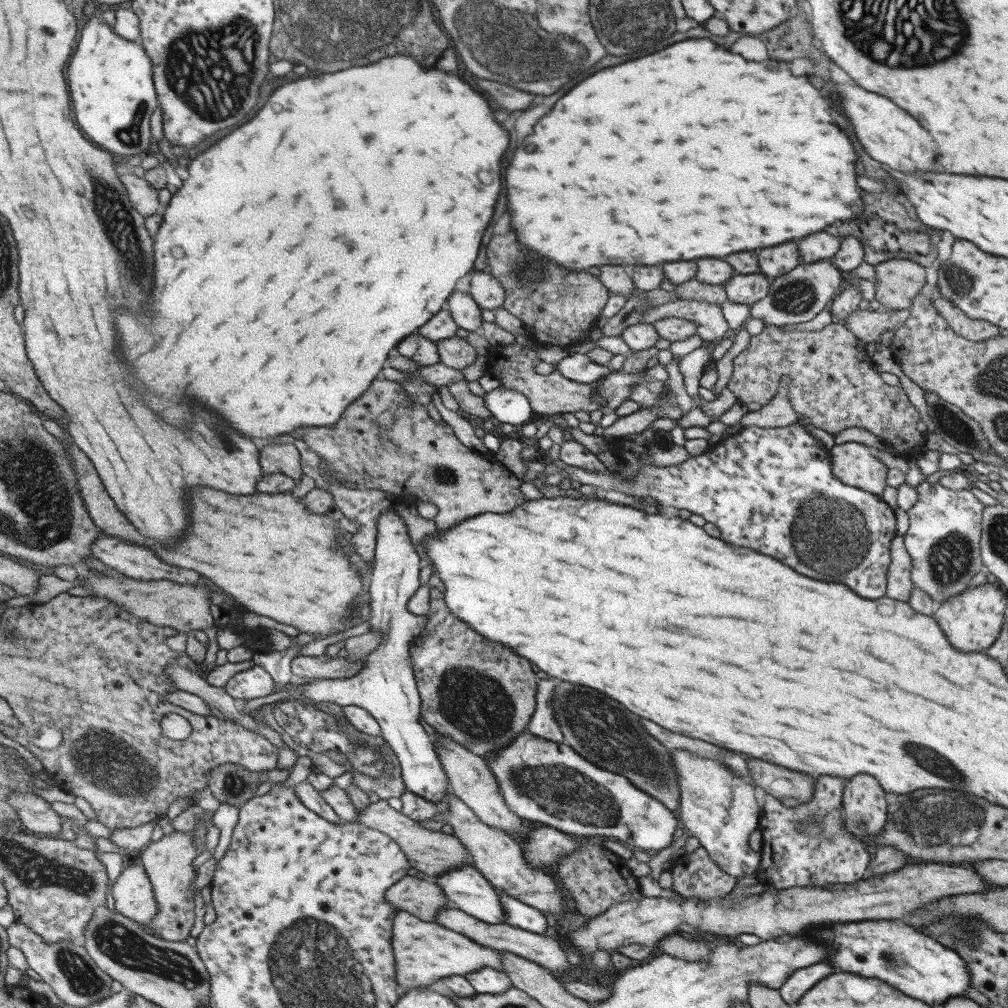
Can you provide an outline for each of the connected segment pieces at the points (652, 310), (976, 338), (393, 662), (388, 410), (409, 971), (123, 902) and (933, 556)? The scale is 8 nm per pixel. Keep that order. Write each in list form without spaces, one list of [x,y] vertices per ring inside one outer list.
[[[702,300],[669,301],[649,307],[642,314],[642,322],[652,324],[662,318],[682,318],[696,326],[696,334],[703,343],[713,345],[725,336],[728,324],[723,318],[719,304],[709,304]]]
[[[937,286],[934,288],[935,291],[933,291],[933,295],[930,298],[932,305],[938,312],[938,316],[946,320],[949,328],[952,328],[955,334],[973,342],[981,342],[982,340],[999,336],[999,328],[995,328],[991,324],[983,324],[977,319],[967,318],[965,313],[961,312],[938,293]]]
[[[385,510],[379,517],[377,525],[378,539],[376,556],[368,585],[370,607],[372,616],[366,628],[375,633],[382,633],[381,644],[365,659],[364,667],[359,674],[348,679],[313,679],[308,683],[300,684],[298,690],[300,697],[305,698],[310,704],[313,702],[335,702],[340,706],[359,706],[368,710],[382,726],[382,738],[390,745],[401,766],[401,772],[407,790],[422,796],[425,800],[438,803],[445,800],[451,790],[450,780],[446,770],[443,769],[439,759],[438,749],[433,745],[433,737],[423,728],[419,716],[422,716],[423,700],[416,679],[414,660],[412,659],[412,643],[417,639],[429,624],[429,615],[415,616],[409,612],[409,600],[415,596],[415,592],[421,588],[419,576],[423,566],[421,551],[417,548],[416,538],[412,533],[412,527],[405,525],[403,519],[393,512]]]
[[[382,377],[375,379],[370,390],[351,404],[351,409],[342,415],[342,419],[339,420],[337,424],[331,424],[331,426],[302,426],[300,429],[304,443],[317,454],[321,460],[321,466],[328,470],[337,481],[341,481],[344,485],[351,485],[356,488],[381,490],[391,495],[399,496],[399,498],[407,498],[408,494],[409,496],[417,497],[418,501],[432,503],[440,510],[438,515],[434,518],[440,531],[455,528],[455,526],[459,526],[459,522],[465,522],[470,518],[475,518],[475,516],[477,516],[475,512],[509,514],[509,512],[513,512],[519,504],[527,502],[523,497],[523,494],[519,491],[521,483],[509,470],[507,470],[507,468],[505,468],[505,466],[503,466],[503,464],[493,462],[493,460],[489,460],[489,458],[485,458],[485,456],[478,454],[474,449],[465,446],[455,434],[455,429],[448,422],[435,422],[435,420],[431,418],[431,414],[429,414],[429,410],[427,410],[425,405],[421,403],[413,404],[412,398],[404,389],[404,386],[393,380],[387,380]]]
[[[399,911],[394,920],[395,961],[397,961],[398,982],[401,992],[407,994],[421,987],[429,987],[437,980],[442,981],[451,976],[469,976],[481,972],[481,968],[503,969],[503,950],[487,948],[471,937],[459,934],[436,921],[421,920],[407,911]]]
[[[138,857],[132,858],[130,864],[124,865],[112,887],[115,909],[146,928],[150,928],[153,925],[154,918],[159,914],[158,910],[160,908],[155,893],[155,887],[151,882],[150,876]]]
[[[923,481],[915,487],[917,499],[907,510],[908,528],[903,546],[911,561],[910,581],[935,602],[945,602],[972,586],[971,578],[983,571],[979,556],[979,521],[983,504],[969,489],[948,490]]]

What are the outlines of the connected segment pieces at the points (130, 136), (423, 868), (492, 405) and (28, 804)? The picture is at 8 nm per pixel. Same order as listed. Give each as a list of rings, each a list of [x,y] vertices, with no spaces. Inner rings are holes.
[[[103,16],[89,20],[79,43],[67,72],[79,124],[83,124],[83,130],[91,140],[113,154],[144,155],[153,136],[153,112],[159,108],[150,54],[142,45],[115,33]]]
[[[387,800],[370,803],[358,814],[357,822],[388,834],[406,852],[411,866],[430,879],[449,872],[451,869],[474,864],[472,854],[453,833],[449,835],[439,830],[431,830],[423,826],[421,821],[413,820],[405,816],[402,811],[398,812],[391,808]]]
[[[503,386],[486,393],[484,401],[498,421],[516,427],[527,422],[533,411],[523,394]]]
[[[13,793],[8,803],[16,808],[19,823],[25,831],[60,837],[65,818],[59,816],[45,798],[33,793]]]

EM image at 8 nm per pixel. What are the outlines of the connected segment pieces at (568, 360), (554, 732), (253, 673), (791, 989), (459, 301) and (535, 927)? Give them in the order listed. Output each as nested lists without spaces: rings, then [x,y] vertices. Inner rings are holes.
[[[569,352],[556,364],[556,371],[567,377],[567,380],[573,380],[581,384],[595,384],[607,373],[613,372],[606,365],[595,364],[586,354]]]
[[[539,679],[537,706],[534,715],[531,716],[527,730],[535,736],[545,740],[563,743],[563,733],[555,720],[554,712],[550,703],[553,689],[557,686],[555,680]]]
[[[256,664],[245,671],[233,675],[225,685],[227,692],[236,698],[238,703],[269,696],[276,692],[275,679],[266,668]]]
[[[811,964],[807,968],[799,968],[781,983],[781,988],[777,992],[787,1005],[797,1003],[805,990],[809,990],[815,982],[819,982],[823,976],[831,972],[833,968],[829,964]]]
[[[456,290],[450,296],[447,309],[451,311],[452,317],[460,328],[469,332],[475,332],[484,323],[481,318],[482,308],[470,292]]]
[[[499,890],[503,906],[506,908],[506,922],[515,928],[535,934],[545,930],[545,918],[541,911]]]

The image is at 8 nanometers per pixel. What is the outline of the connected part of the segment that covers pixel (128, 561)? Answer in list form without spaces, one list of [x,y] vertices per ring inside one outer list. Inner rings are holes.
[[[101,531],[100,537],[93,543],[93,556],[118,571],[121,575],[139,579],[142,581],[150,580],[172,580],[179,584],[196,584],[197,586],[205,586],[205,578],[199,572],[187,570],[187,568],[177,568],[177,566],[169,566],[167,562],[159,560],[153,552],[149,552],[149,548],[141,548],[141,546],[133,546],[133,544],[125,544],[117,538],[113,538],[110,534]]]

